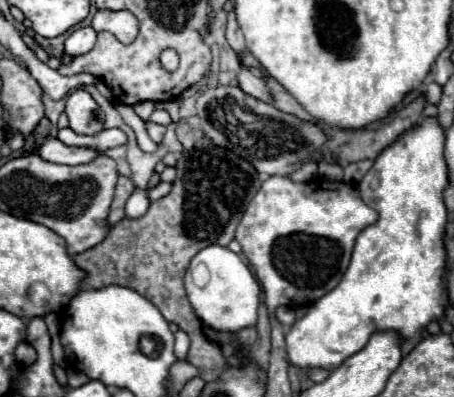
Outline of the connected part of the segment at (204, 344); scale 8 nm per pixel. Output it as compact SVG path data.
M179 123L177 137L183 145L183 153L177 163L177 179L173 181L171 193L153 201L143 217L135 221L123 219L117 223L103 243L75 255L73 261L81 271L85 271L83 283L87 287L129 287L149 299L161 311L165 321L179 325L179 329L191 339L187 361L201 371L199 377L203 381L209 381L221 375L225 357L221 349L205 339L201 321L193 315L193 307L189 307L183 289L183 275L189 261L201 249L209 245L229 245L233 241L235 229L263 181L249 161L225 147L217 147L201 129L195 129L189 123Z

